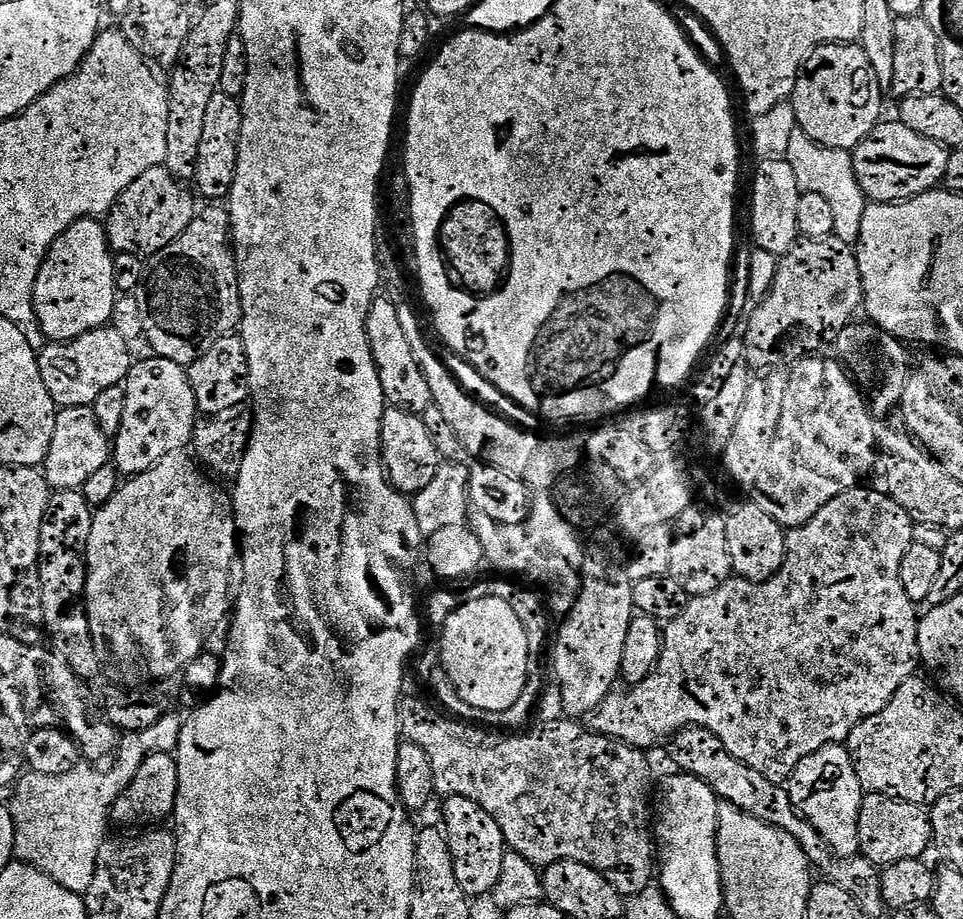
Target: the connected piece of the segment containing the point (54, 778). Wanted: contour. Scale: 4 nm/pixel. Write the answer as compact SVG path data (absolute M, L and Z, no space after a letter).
M171 711L159 718L154 726L137 732L124 732L119 737L118 747L111 761L112 768L106 769L105 772L100 769L103 767L93 766L88 762L81 762L77 768L67 774L38 774L31 770L25 771L17 779L14 785L16 793L13 794L12 800L10 799L16 839L15 859L25 864L33 864L35 868L41 868L47 876L54 878L66 890L87 893L90 882L94 882L98 850L109 831L107 828L108 824L110 825L110 813L114 802L126 790L126 786L134 782L134 774L138 774L138 766L142 766L142 762L146 762L148 756L175 753L184 725L184 720L176 715L175 711Z

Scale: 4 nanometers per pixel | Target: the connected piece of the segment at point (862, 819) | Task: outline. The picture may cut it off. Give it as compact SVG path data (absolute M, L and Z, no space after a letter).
M867 793L860 807L858 818L858 838L860 839L860 856L869 865L887 866L894 862L919 860L924 851L934 844L932 835L932 818L927 807L911 804L895 795Z

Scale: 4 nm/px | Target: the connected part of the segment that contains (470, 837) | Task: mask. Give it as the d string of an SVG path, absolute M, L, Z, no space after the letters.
M449 796L443 803L442 831L448 838L448 849L452 851L451 872L457 875L462 890L469 898L487 897L496 889L498 874L502 874L502 858L506 851L502 830L498 822L494 822L494 818L490 818L478 802L470 802L470 798Z

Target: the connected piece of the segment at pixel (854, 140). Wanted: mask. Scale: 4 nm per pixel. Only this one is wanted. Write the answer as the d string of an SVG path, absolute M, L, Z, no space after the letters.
M859 43L824 44L815 48L802 69L802 75L796 79L796 85L790 97L794 108L799 131L805 132L811 140L827 148L855 150L869 134L881 123L880 97L882 91L874 67L870 64L866 50Z

